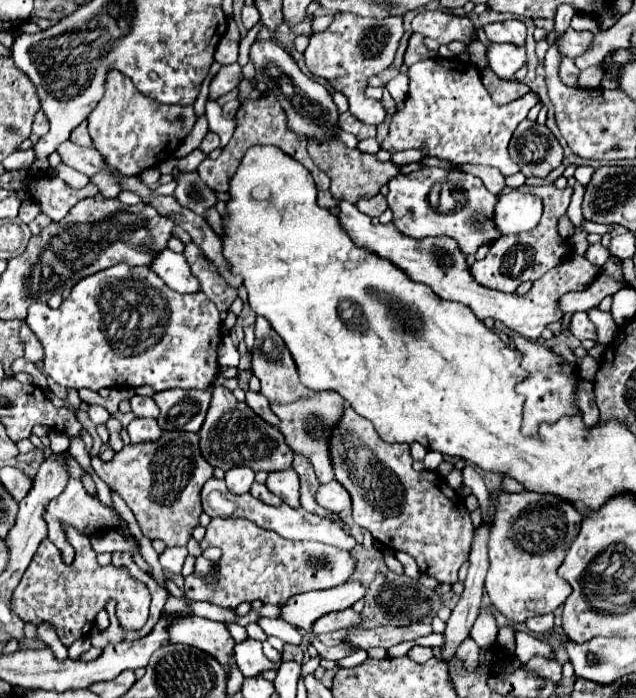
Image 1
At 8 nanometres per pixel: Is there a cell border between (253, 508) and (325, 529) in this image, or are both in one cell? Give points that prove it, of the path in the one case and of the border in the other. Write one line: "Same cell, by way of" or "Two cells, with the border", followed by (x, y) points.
Same cell, by way of (319, 529)

